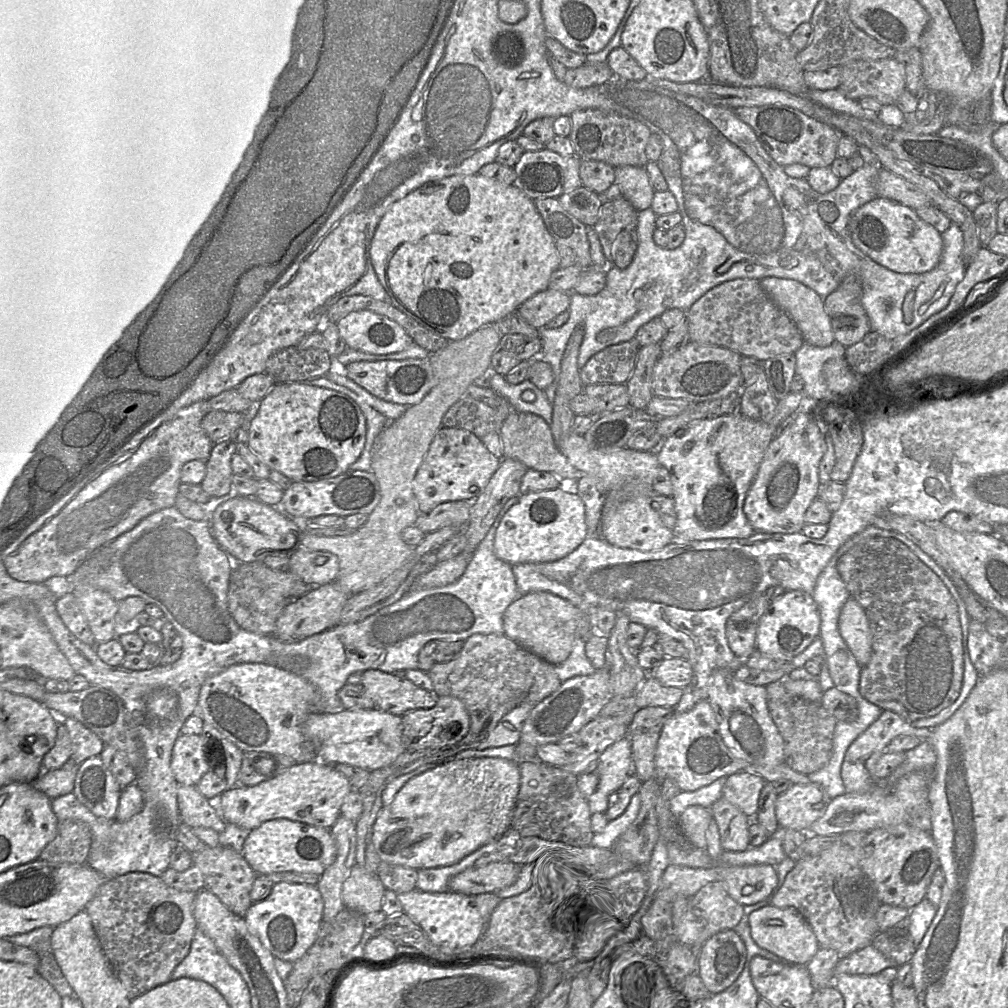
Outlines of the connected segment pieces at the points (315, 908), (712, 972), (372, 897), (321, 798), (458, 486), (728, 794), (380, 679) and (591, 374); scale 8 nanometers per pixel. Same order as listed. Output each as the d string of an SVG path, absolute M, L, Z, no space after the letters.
M279 882L273 884L267 898L252 903L244 920L250 932L275 958L293 963L314 943L322 921L323 907L322 896L315 885Z
M734 929L711 936L699 950L699 971L710 993L731 986L744 969L746 946Z
M355 864L342 885L345 908L362 915L381 910L385 887L375 873Z
M296 763L276 777L256 786L235 786L217 800L219 816L226 822L253 830L262 823L279 818L330 830L340 816L340 807L353 788L334 766L325 763Z
M441 426L417 469L413 492L420 513L429 513L437 505L448 501L475 500L483 492L502 459L496 457L472 432Z
M739 771L725 778L722 797L737 806L748 818L753 819L765 783L759 775Z
M370 669L360 673L359 683L373 701L374 709L400 717L413 710L432 708L439 698L434 691L427 691L414 685L402 673L385 673Z
M624 341L610 345L593 355L580 368L583 385L625 384L635 367L640 346L636 341Z

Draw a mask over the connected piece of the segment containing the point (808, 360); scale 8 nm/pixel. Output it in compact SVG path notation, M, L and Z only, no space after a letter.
M836 340L829 346L817 347L804 343L796 352L796 374L804 381L802 391L814 402L835 396L827 387L822 374L823 364L830 359L845 357L846 347Z

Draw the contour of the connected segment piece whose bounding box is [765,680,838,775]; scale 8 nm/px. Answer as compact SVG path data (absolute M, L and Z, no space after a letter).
M782 680L771 683L765 688L769 714L784 742L783 763L805 775L823 768L832 753L837 719L821 705L820 701L808 701L787 692Z

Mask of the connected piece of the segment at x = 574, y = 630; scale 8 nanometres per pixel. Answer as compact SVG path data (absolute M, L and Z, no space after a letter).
M531 592L511 603L503 615L504 635L552 665L565 661L576 638L585 642L592 626L585 612L550 592Z

